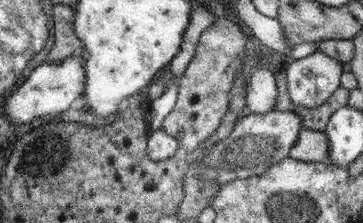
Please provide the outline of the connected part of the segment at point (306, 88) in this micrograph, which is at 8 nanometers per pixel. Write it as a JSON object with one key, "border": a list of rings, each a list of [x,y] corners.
{"border":[[[316,50],[306,58],[298,58],[286,66],[286,84],[294,104],[316,108],[342,86],[342,62]]]}

